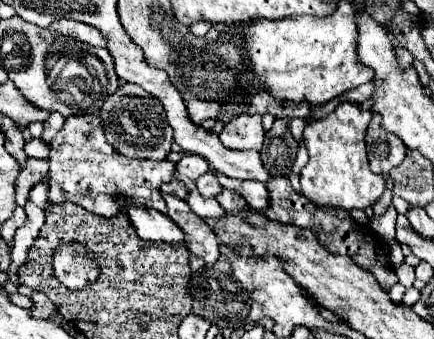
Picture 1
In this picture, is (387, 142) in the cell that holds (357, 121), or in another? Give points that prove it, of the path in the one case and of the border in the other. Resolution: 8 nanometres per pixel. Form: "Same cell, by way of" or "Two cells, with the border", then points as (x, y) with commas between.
Two cells, with the border (373, 112), (365, 138), (367, 156), (372, 173), (385, 176)

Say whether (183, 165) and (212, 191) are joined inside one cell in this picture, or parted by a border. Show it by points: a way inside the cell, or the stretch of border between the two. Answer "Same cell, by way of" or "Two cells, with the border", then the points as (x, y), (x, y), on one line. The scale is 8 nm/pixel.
Two cells, with the border (195, 182), (196, 179), (200, 178), (200, 175), (204, 175), (204, 173), (208, 173), (208, 171), (211, 170)

